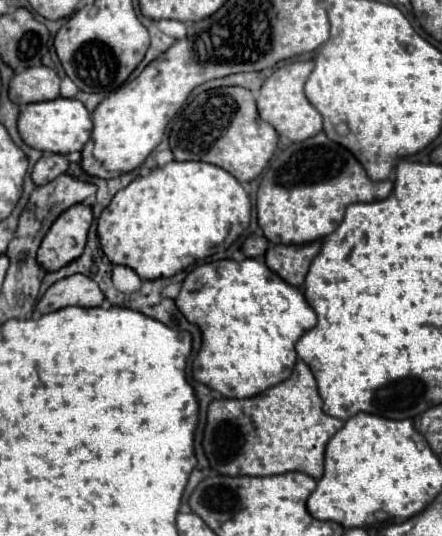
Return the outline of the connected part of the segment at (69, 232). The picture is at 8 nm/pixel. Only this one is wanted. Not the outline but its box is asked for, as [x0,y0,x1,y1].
[37,205,93,271]

